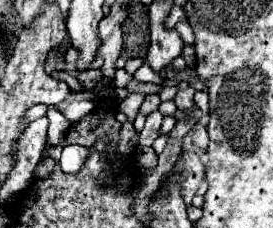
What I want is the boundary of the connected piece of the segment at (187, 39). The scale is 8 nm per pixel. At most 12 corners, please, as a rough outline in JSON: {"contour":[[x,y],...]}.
{"contour":[[187,20],[177,23],[185,45],[195,45],[194,33]]}

